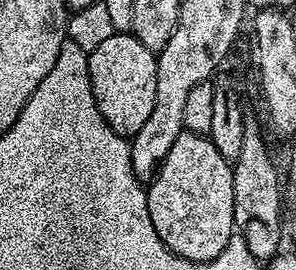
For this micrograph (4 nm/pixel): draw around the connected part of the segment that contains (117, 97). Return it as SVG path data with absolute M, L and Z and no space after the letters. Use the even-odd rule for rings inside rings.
M115 32L100 46L88 52L88 70L92 82L92 94L104 122L116 130L116 134L132 138L148 122L152 106L156 106L156 53L148 50L130 32Z

